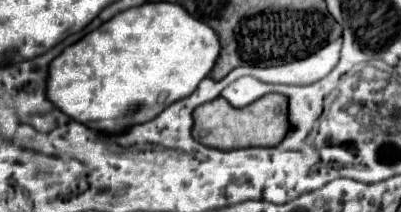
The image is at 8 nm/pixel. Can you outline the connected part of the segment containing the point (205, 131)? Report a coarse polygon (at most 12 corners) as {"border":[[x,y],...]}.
{"border":[[215,98],[193,112],[193,138],[219,150],[277,146],[287,98],[245,108]]}

